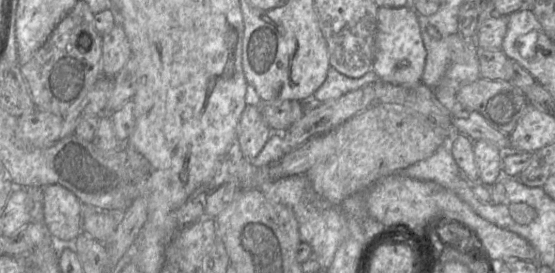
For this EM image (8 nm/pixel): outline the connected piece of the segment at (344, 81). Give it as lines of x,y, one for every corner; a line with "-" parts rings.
330,67
324,83
312,96
312,102
321,103
337,99
348,92
357,90
368,84
373,84
377,80
379,79
373,70
370,70
362,77
352,78

